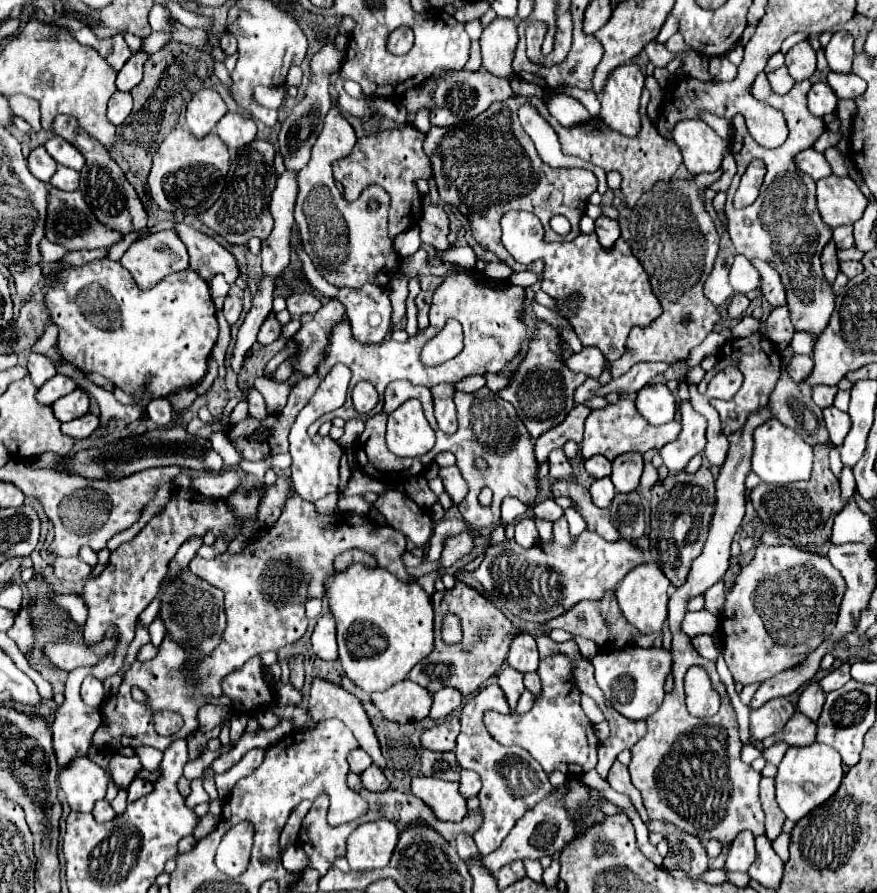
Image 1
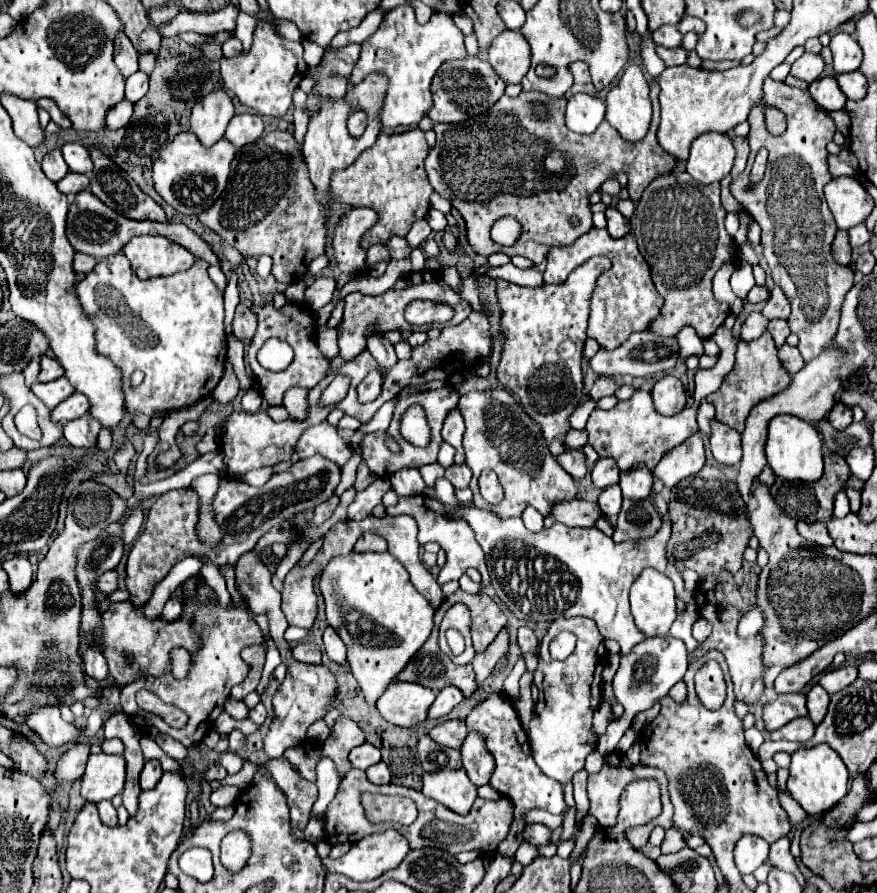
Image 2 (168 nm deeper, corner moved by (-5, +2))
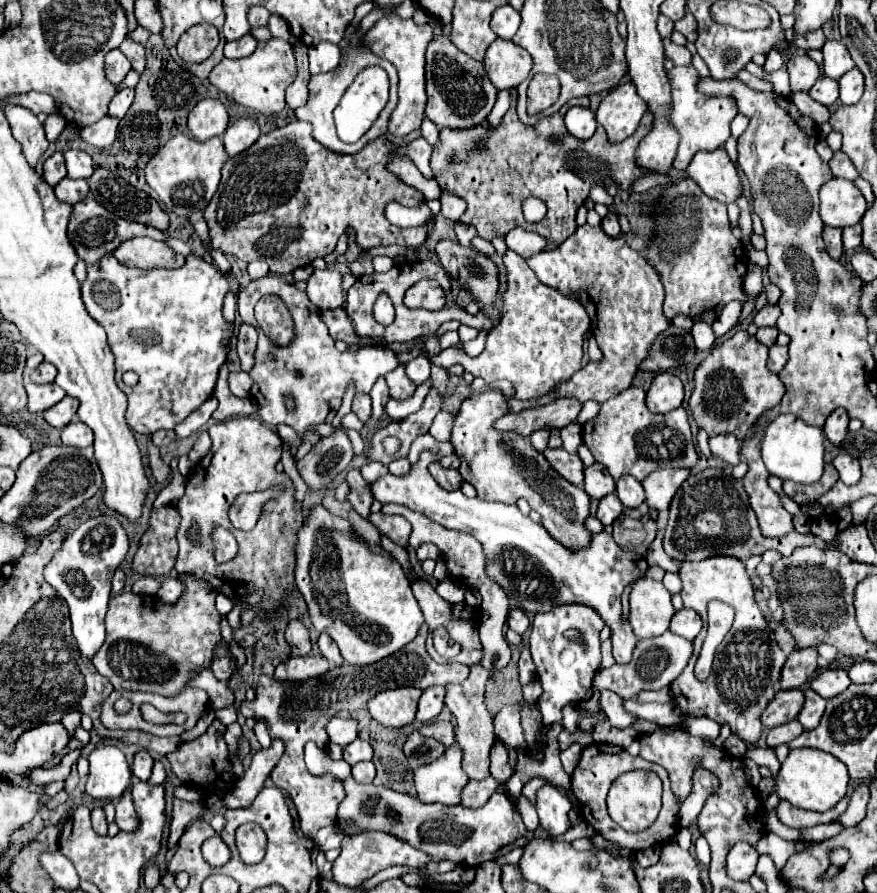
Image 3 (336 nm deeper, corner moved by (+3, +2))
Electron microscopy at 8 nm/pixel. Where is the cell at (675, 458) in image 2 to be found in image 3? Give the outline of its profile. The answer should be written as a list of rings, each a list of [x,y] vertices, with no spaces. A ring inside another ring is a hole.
[[[668,468],[648,474],[642,480],[642,488],[646,492],[644,504],[656,512],[668,510],[676,490],[682,486],[682,482],[688,478],[688,474],[690,474],[688,470],[668,470]]]

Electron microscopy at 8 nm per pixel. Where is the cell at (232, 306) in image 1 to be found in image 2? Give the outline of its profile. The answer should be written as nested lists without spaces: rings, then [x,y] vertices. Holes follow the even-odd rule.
[[[238,304],[236,314],[234,314],[234,322],[232,322],[232,332],[234,336],[238,336],[240,340],[252,338],[256,332],[256,314],[252,312],[252,308],[248,308],[246,304]]]

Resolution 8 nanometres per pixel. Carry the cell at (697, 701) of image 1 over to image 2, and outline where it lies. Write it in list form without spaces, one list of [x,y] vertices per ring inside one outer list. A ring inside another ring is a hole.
[[[708,660],[698,672],[696,672],[696,694],[700,702],[708,710],[718,710],[726,698],[726,684],[722,678],[722,670],[716,660]]]

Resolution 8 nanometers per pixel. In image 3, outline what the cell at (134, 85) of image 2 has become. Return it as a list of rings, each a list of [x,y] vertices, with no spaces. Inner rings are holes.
[[[124,88],[120,92],[116,92],[116,96],[112,98],[110,106],[108,106],[108,116],[112,118],[124,118],[124,114],[128,112],[128,108],[132,106],[134,100],[134,90],[132,88]]]

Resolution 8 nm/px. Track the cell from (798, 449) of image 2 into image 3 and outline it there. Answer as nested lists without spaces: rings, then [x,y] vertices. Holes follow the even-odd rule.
[[[778,414],[764,430],[762,458],[770,474],[800,484],[814,484],[824,470],[824,432],[818,426],[808,426],[796,414]]]

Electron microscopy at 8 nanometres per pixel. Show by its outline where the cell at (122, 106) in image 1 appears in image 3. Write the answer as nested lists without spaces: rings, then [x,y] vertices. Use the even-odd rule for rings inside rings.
[[[104,116],[98,122],[94,122],[92,126],[84,126],[80,130],[80,136],[86,144],[90,144],[94,148],[108,148],[116,140],[116,128],[118,128],[118,120]]]

